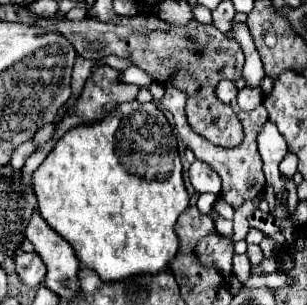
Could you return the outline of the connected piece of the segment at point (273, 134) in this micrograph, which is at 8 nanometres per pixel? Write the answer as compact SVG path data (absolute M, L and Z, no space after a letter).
M268 121L260 135L258 135L258 149L260 149L260 157L262 157L262 169L264 169L264 177L266 177L266 185L272 187L274 191L274 199L276 201L284 201L286 199L286 183L280 177L278 165L284 159L284 155L288 153L286 141L282 135L278 135L278 129L274 127L272 121Z

